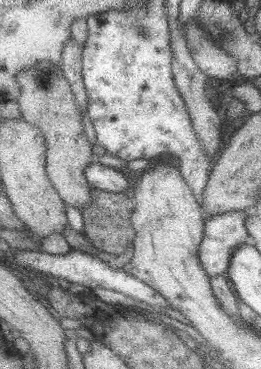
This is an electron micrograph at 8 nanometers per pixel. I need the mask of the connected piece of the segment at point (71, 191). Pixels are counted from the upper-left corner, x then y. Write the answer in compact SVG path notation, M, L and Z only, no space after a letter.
M41 60L36 67L31 66L17 73L16 80L18 81L18 87L20 87L19 99L16 99L16 101L22 117L28 124L36 125L46 137L46 173L53 188L59 193L66 207L77 207L77 209L87 207L91 203L93 195L92 188L85 178L85 169L96 160L96 157L91 150L91 143L83 132L81 109L77 105L76 95L73 93L70 83L64 76L64 71L47 60Z

